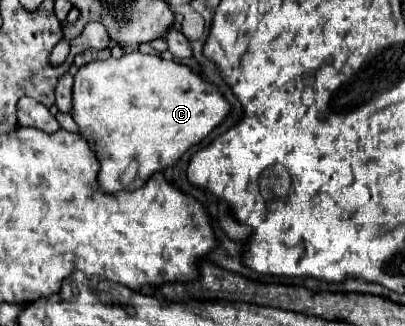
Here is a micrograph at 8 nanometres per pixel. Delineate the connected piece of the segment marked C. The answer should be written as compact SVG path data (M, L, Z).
M140 52L124 54L118 60L108 58L82 66L74 78L72 100L72 118L80 126L80 134L88 140L90 148L98 156L98 180L106 192L136 190L144 186L154 172L174 166L188 148L200 144L232 112L232 106L222 92L214 84L202 80L188 66Z

